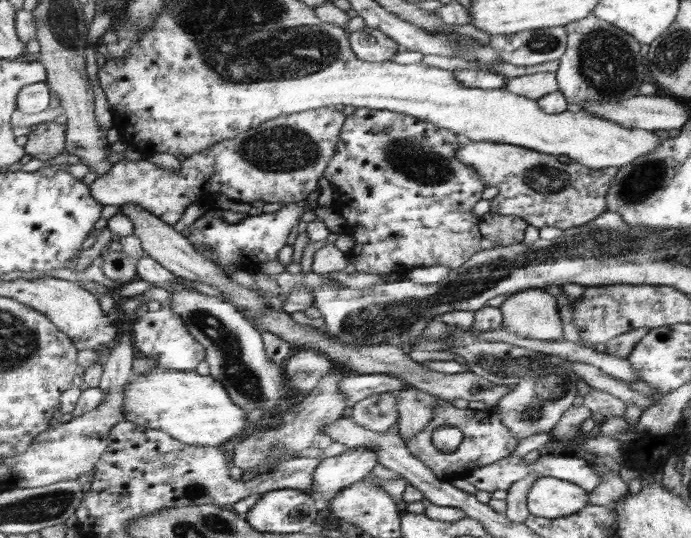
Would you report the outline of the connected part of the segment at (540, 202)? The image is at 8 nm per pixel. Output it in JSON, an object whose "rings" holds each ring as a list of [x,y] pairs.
{"rings":[[[459,136],[457,157],[472,165],[485,185],[496,186],[498,195],[490,200],[490,212],[502,216],[518,216],[536,228],[554,226],[566,232],[568,229],[590,223],[608,210],[609,184],[616,178],[618,167],[590,168],[570,161],[560,162],[548,153],[536,152],[512,144],[473,142]]]}

